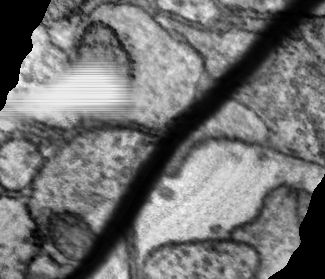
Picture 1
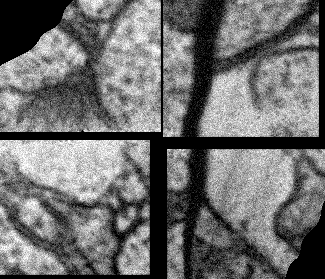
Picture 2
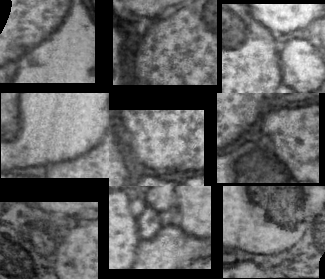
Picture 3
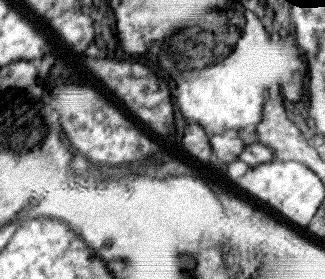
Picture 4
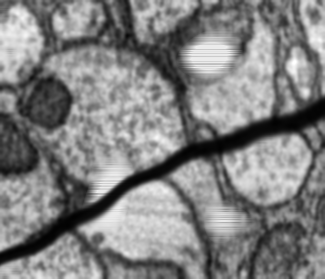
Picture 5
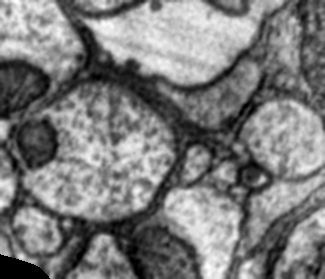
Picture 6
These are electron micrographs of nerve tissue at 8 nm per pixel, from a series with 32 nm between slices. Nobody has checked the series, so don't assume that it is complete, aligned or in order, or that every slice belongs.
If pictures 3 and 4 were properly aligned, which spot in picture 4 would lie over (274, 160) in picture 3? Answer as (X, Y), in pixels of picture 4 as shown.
(174, 34)

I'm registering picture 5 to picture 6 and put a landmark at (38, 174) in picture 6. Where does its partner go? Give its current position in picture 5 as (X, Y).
(62, 74)

